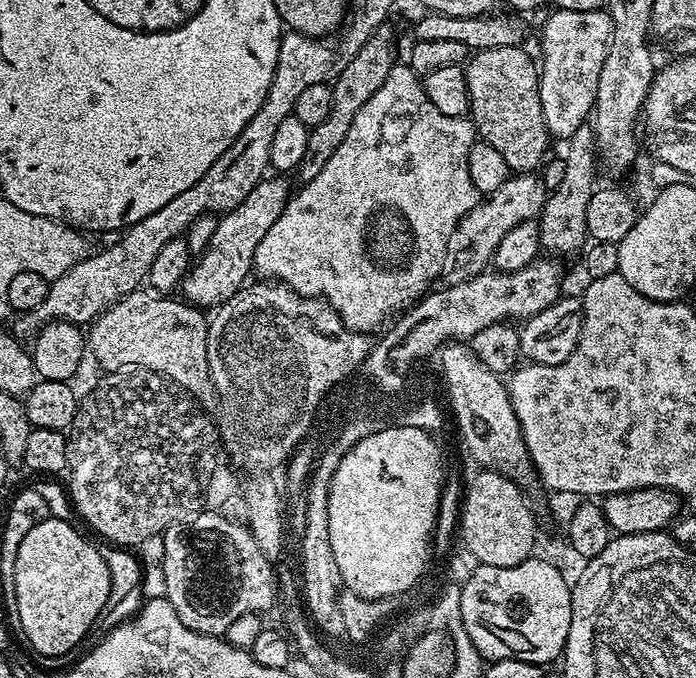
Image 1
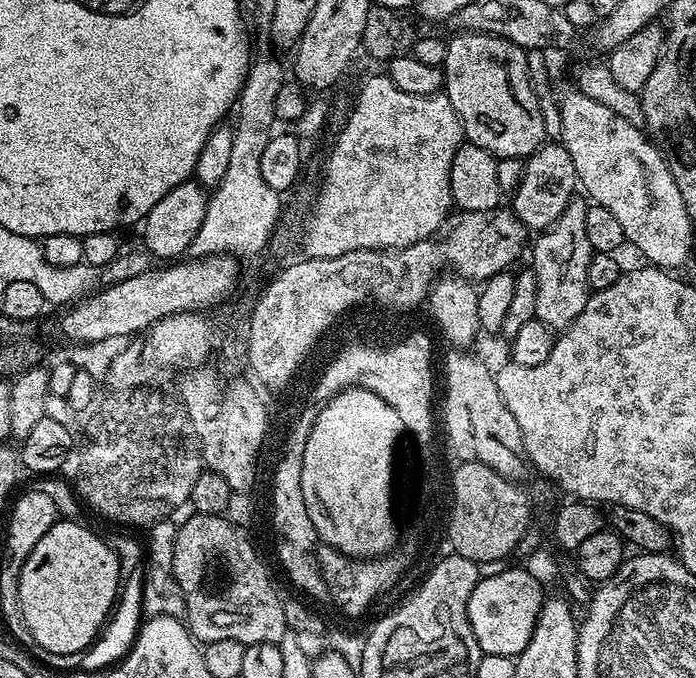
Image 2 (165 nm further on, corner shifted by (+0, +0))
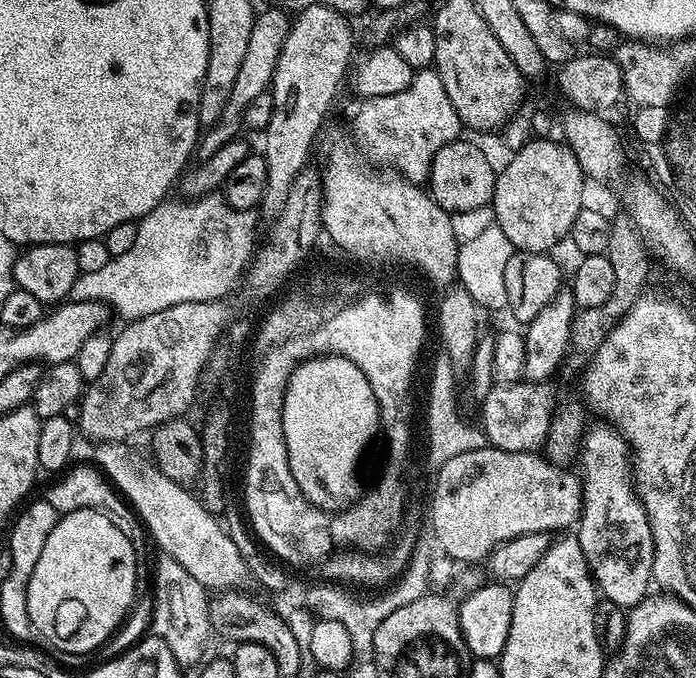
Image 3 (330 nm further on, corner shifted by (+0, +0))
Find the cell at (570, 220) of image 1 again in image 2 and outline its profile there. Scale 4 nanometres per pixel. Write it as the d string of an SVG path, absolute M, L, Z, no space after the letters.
M579 199L569 200L564 209L556 215L556 219L530 244L530 252L532 248L530 271L536 279L535 319L547 324L553 330L567 330L578 318L578 314L582 314L590 295L586 269L590 267L593 251L590 238L586 235L588 204Z

